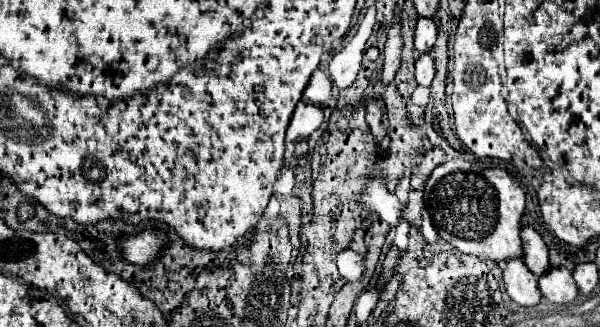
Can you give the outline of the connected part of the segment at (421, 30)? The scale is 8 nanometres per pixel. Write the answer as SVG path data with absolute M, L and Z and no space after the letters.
M419 18L415 28L415 50L417 54L425 54L425 50L431 50L435 44L437 26L431 18Z

